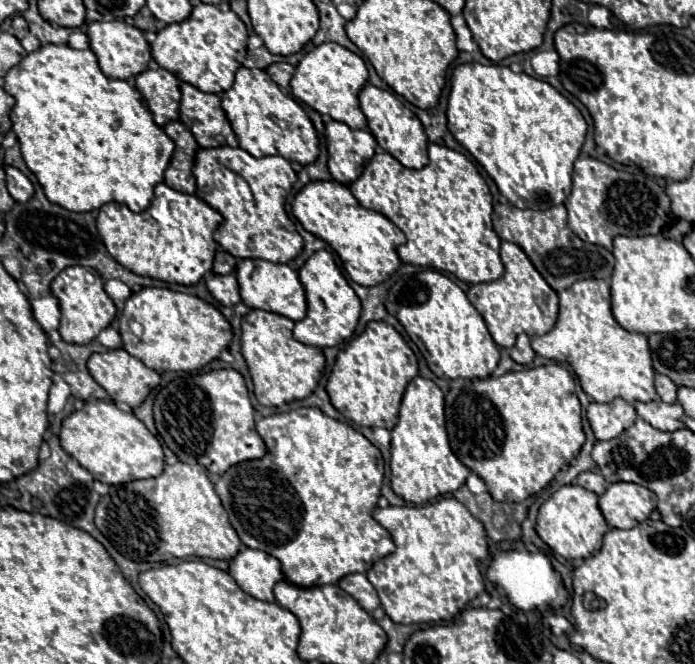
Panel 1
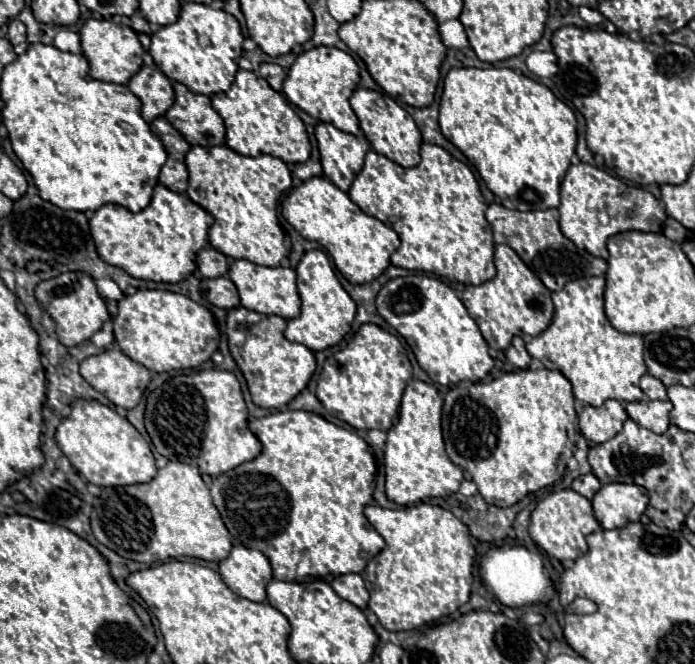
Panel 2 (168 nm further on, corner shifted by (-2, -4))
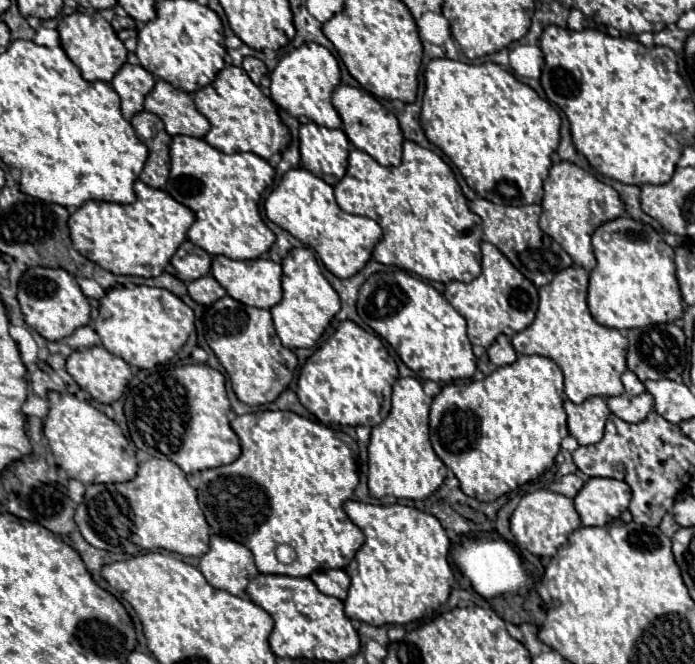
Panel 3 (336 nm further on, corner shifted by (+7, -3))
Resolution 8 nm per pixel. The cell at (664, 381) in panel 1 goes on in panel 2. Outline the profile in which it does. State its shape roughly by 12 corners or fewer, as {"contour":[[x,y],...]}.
{"contour":[[651,374],[639,380],[651,400],[667,400],[667,390]]}

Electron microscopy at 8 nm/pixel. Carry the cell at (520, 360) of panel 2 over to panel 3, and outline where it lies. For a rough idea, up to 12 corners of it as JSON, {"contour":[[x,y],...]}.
{"contour":[[496,337],[488,357],[498,367],[518,359],[510,339]]}

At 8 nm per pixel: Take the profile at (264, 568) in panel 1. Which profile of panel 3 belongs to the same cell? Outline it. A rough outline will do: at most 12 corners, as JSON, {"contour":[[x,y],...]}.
{"contour":[[220,535],[200,557],[212,587],[246,597],[258,575],[250,549]]}

